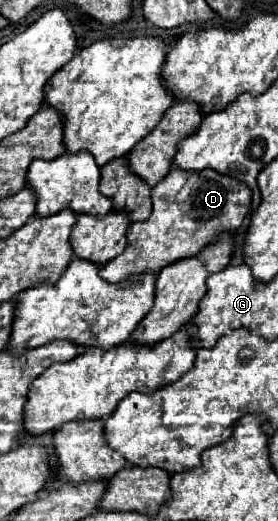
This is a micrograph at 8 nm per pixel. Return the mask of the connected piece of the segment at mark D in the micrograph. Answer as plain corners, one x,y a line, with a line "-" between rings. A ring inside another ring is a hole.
171,169
169,175
151,189
151,199
151,217
141,223
131,223
125,251
99,269
99,275
107,283
121,283
139,273
159,273
179,259
199,255
207,245
217,241
221,233
235,233
251,209
251,191
247,185
211,169
-
131,249
135,255
131,255

